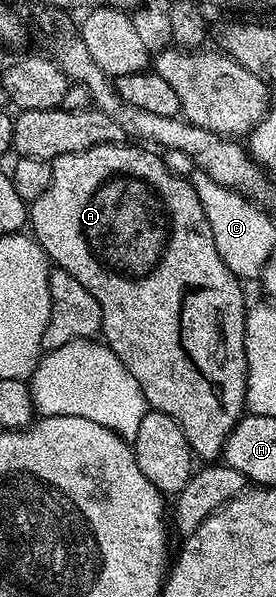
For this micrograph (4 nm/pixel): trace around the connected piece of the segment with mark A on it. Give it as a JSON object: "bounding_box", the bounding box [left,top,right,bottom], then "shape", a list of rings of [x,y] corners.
{"bounding_box":[28,143,248,463],"shape":[[[134,143],[125,145],[101,145],[79,153],[65,153],[52,161],[52,183],[48,183],[48,191],[40,195],[28,209],[28,229],[38,246],[46,252],[47,258],[57,268],[66,269],[76,283],[80,283],[100,303],[102,316],[101,336],[104,344],[115,353],[124,367],[132,373],[144,393],[149,408],[156,413],[168,415],[168,419],[176,419],[176,427],[184,431],[184,439],[188,439],[191,454],[199,462],[214,463],[221,458],[222,449],[226,445],[228,435],[236,427],[236,423],[244,416],[246,409],[246,315],[248,304],[242,294],[243,282],[220,259],[220,251],[216,251],[216,243],[212,239],[212,227],[208,227],[208,215],[204,215],[204,207],[200,207],[200,198],[191,187],[185,176],[173,173],[161,156],[154,154],[146,147]]]}

